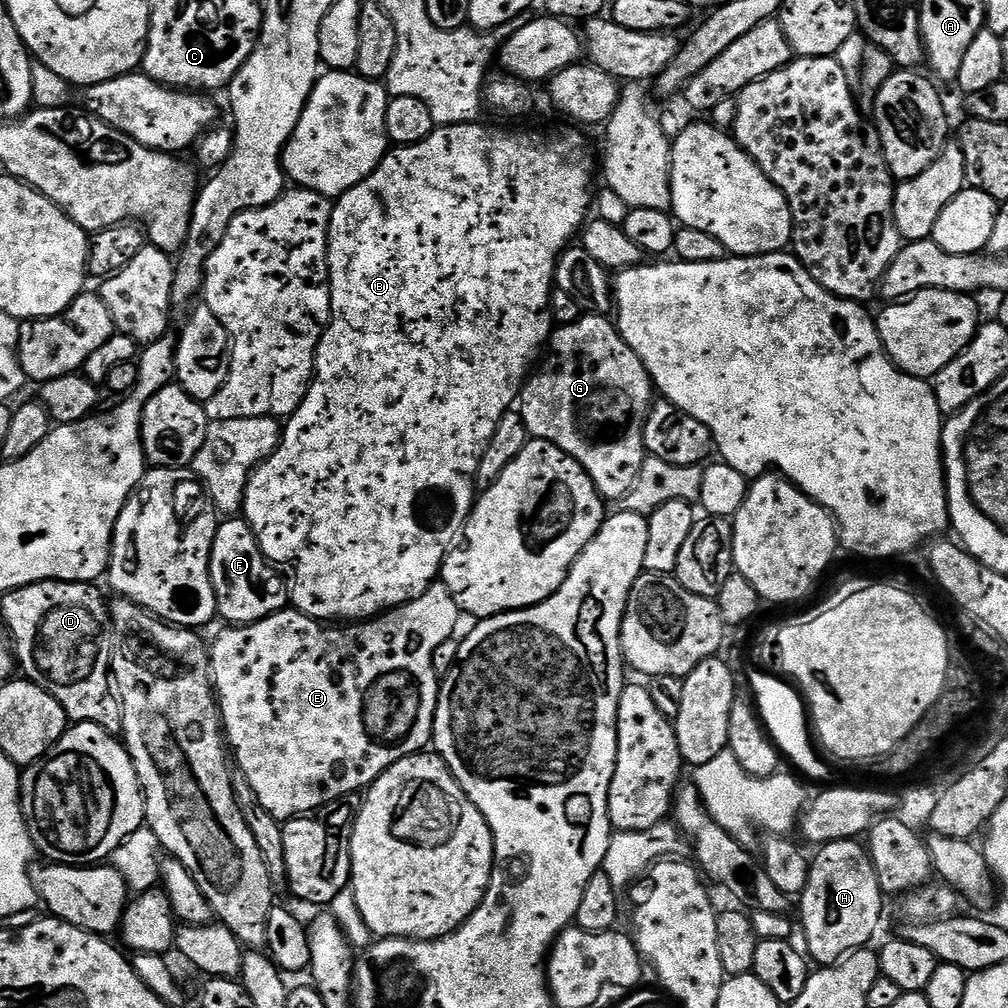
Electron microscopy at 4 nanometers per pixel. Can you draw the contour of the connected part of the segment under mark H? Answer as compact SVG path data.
M856 840L834 841L823 845L823 847L821 847L817 852L820 853L818 853L817 856L813 855L810 860L812 869L810 870L810 878L806 882L806 890L801 892L798 897L798 912L800 908L800 924L804 927L804 940L808 943L808 948L806 947L807 955L811 957L813 961L816 959L817 961L815 963L817 965L827 966L830 964L835 964L838 960L844 959L849 952L855 952L856 949L871 945L873 943L871 941L872 935L879 930L880 919L884 916L884 903L886 903L886 897L884 895L884 891L882 891L882 889L878 886L878 874L872 865L872 857L869 856L868 849L863 843L857 842Z

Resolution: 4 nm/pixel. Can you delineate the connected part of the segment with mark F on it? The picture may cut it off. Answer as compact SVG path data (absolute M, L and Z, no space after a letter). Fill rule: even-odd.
M228 518L216 529L210 554L210 578L216 595L219 619L232 626L253 624L265 620L276 612L285 611L290 604L290 588L279 576L277 569L269 564L258 546L256 536L248 521Z

